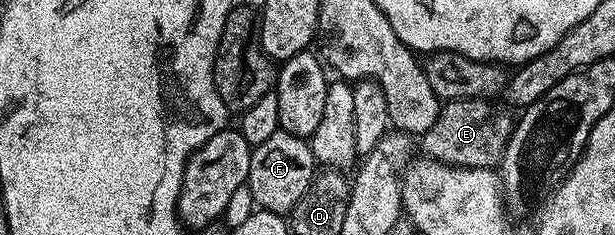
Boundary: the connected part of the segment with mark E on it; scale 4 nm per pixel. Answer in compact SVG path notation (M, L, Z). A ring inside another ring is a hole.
M463 99L442 104L435 124L420 138L430 158L458 167L493 167L505 154L509 137L513 134L514 118L508 117L492 100Z

